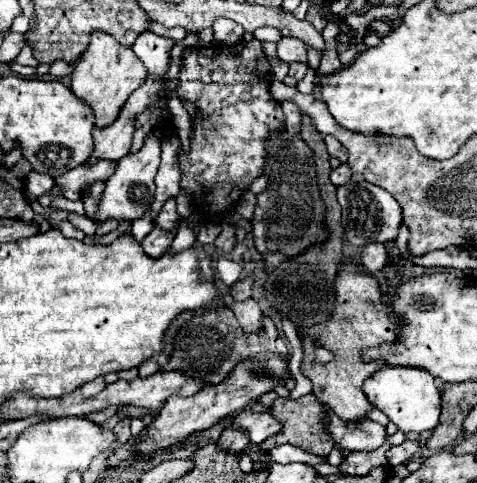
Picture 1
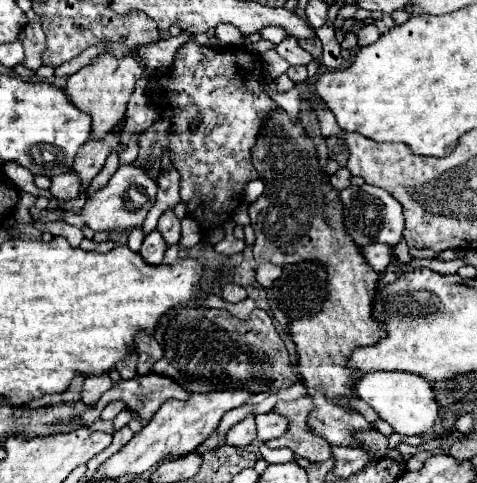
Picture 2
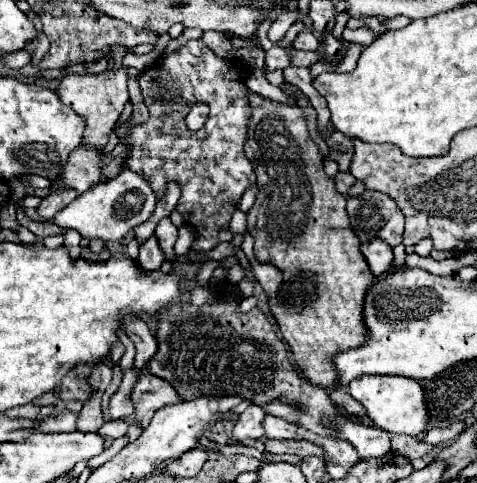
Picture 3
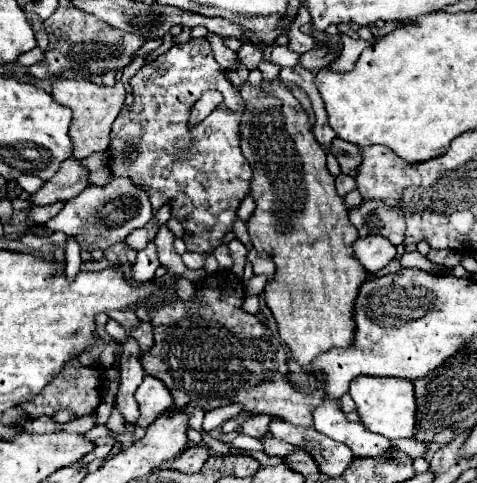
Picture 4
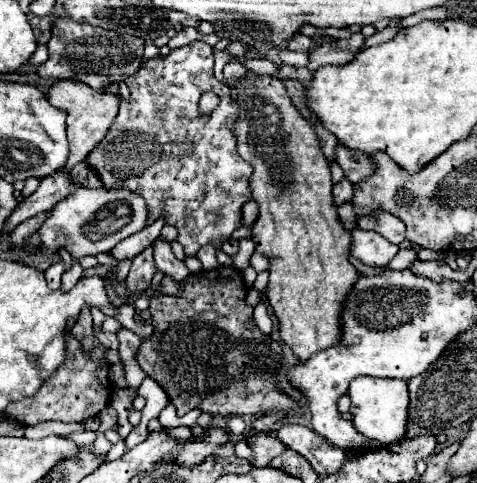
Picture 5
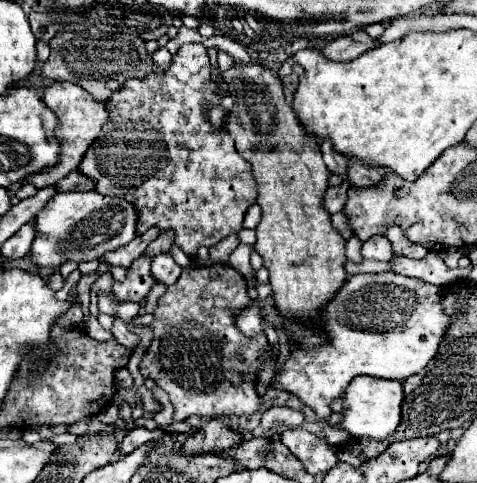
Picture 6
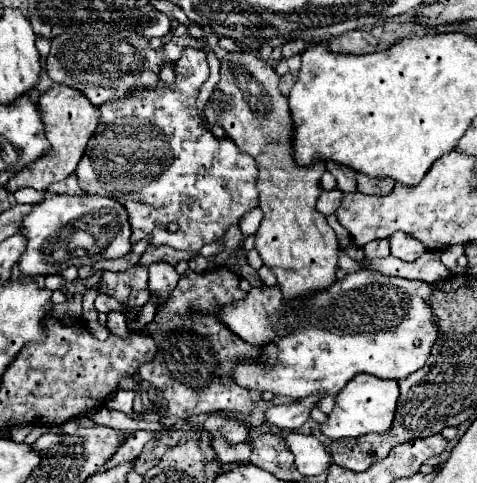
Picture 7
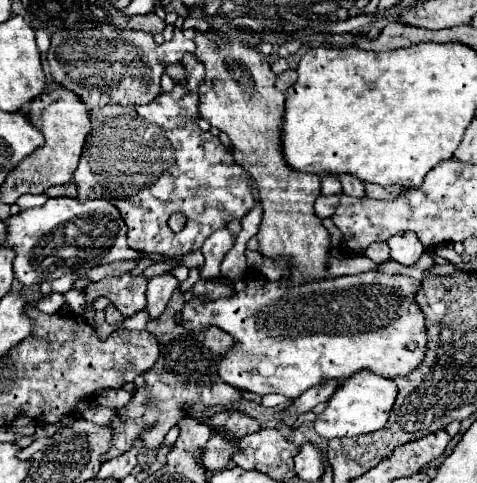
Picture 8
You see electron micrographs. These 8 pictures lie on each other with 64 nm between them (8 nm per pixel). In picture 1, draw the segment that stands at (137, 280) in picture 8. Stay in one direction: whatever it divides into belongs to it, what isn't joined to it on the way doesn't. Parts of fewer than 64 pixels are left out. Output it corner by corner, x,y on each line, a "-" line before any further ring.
154,226
154,230
142,240
144,252
148,252
148,254
152,254
152,256
162,256
164,250
170,248
174,236
176,236
174,230
164,230
164,228
160,228
160,226

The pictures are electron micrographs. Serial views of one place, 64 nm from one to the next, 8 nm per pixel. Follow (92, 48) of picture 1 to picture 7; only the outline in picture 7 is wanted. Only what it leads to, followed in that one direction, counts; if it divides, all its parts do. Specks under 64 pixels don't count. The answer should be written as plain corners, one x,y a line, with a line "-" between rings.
56,84
54,88
40,94
38,106
40,106
42,118
46,122
46,138
52,144
52,154
44,156
44,160
40,160
40,164
32,164
32,168
24,168
24,172
20,172
20,176
12,178
6,186
6,190
10,190
10,192
16,192
18,188
24,188
24,186
30,186
34,190
46,190
50,184
68,178
76,170
76,166
86,150
88,140
92,138
92,134
96,132
98,122
100,122
98,106
94,106
80,90
74,90
64,84

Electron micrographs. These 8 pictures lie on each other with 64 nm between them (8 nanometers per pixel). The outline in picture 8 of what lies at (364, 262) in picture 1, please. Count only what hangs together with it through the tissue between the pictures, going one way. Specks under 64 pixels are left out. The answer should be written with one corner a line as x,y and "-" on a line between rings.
376,242
376,244
370,244
364,252
368,258
372,258
374,262
384,262
390,258
390,248
386,242

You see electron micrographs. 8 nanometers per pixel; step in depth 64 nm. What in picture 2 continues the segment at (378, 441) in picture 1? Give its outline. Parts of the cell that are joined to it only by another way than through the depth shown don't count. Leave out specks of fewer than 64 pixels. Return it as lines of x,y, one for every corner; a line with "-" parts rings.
308,390
308,394
314,398
314,410
308,418
308,426
330,440
330,444
334,446
348,446
348,448
356,448
356,432
364,432
364,430
374,430
374,426
358,412
354,410
342,410
340,406
328,402
324,396
320,396
320,392
312,392

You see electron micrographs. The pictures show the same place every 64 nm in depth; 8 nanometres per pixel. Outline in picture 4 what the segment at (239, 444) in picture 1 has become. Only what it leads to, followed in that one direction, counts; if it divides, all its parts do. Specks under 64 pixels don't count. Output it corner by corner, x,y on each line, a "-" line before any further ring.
248,414
240,426
240,434
248,434
252,438
262,438
268,432
268,424
272,418
264,414

